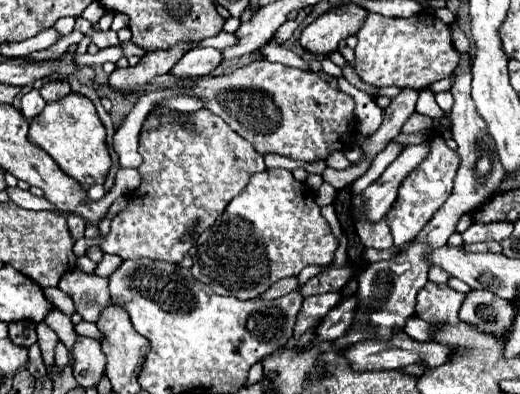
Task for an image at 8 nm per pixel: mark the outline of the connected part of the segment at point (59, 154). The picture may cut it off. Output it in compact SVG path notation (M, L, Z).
M70 92L66 98L60 98L58 102L48 102L42 114L38 114L34 122L30 122L28 138L36 142L36 146L42 148L46 154L50 154L54 162L60 166L60 170L78 180L82 188L88 190L90 186L104 182L104 176L110 168L106 130L96 114L94 104L86 96Z

